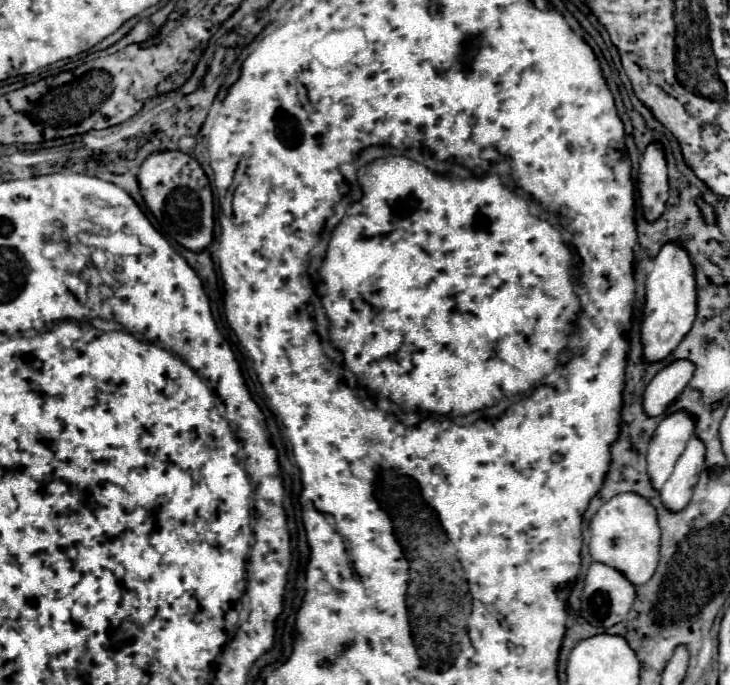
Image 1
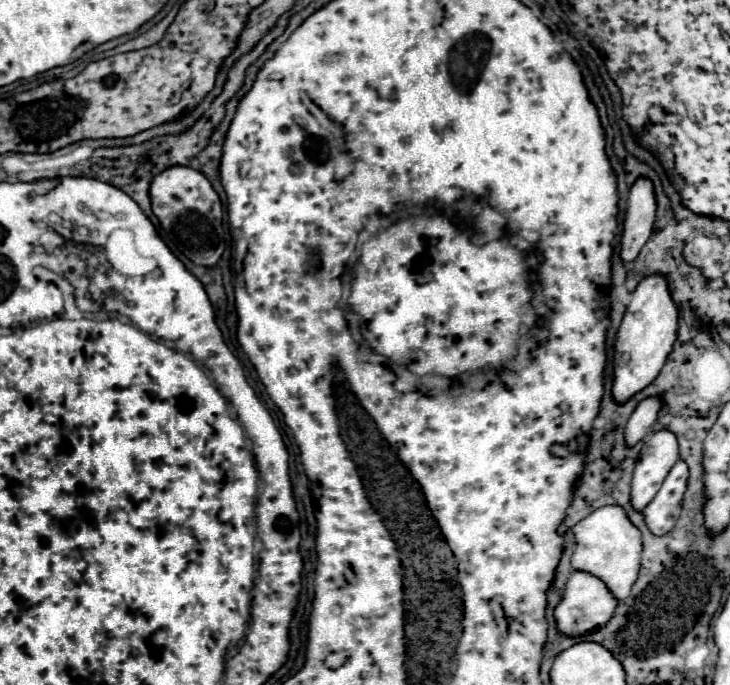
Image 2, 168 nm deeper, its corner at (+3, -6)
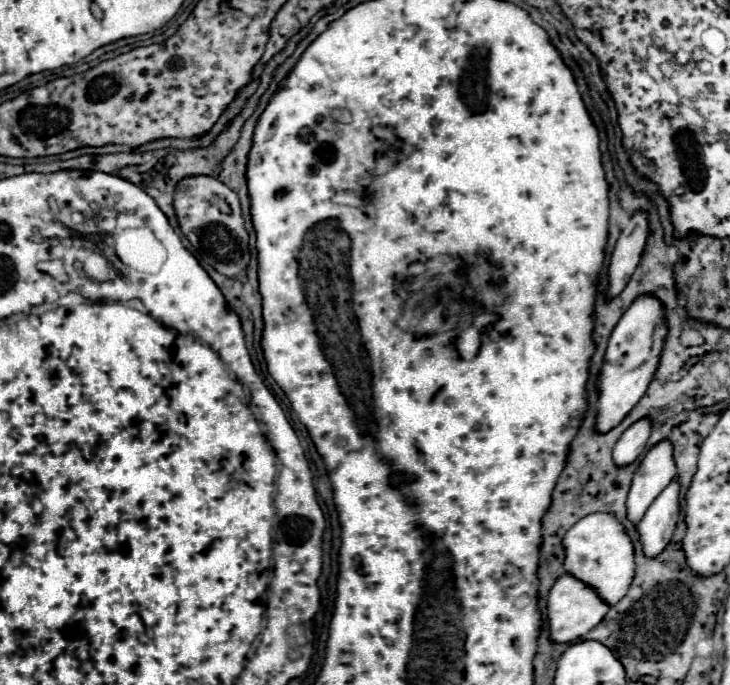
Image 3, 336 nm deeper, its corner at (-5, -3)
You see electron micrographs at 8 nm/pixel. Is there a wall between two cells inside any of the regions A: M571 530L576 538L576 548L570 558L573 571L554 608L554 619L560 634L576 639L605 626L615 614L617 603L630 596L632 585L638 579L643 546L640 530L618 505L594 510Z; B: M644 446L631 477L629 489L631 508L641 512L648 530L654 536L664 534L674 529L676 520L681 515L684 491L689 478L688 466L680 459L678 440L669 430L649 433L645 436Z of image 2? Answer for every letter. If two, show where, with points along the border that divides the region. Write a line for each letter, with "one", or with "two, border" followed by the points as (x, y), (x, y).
A: two, border (573, 571), (587, 571), (595, 575), (617, 602)
B: two, border (679, 458), (670, 468), (652, 499), (641, 510), (642, 512)

